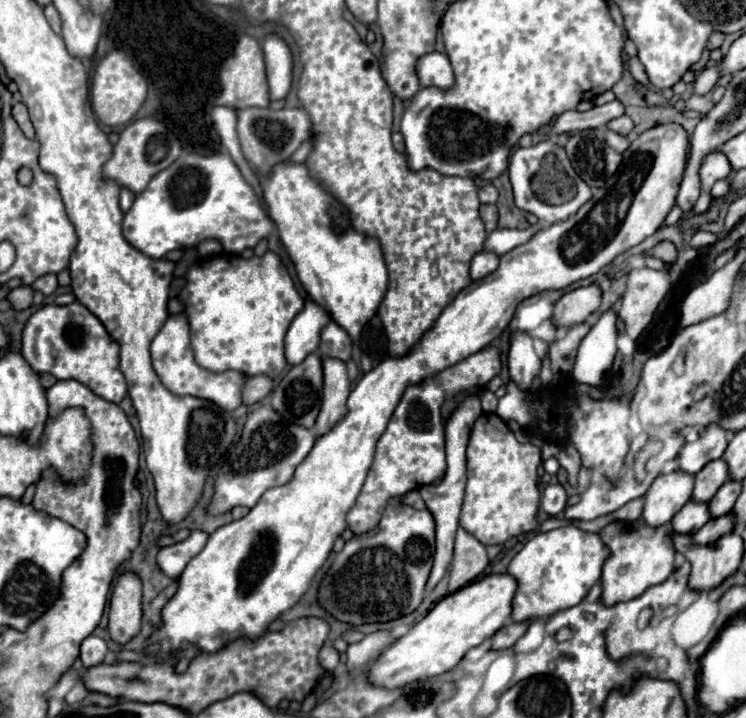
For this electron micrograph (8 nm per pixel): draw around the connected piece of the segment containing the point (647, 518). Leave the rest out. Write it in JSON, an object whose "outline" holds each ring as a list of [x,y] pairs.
{"outline":[[[682,470],[658,476],[646,492],[642,518],[648,526],[656,528],[668,524],[674,514],[692,498],[694,476]]]}

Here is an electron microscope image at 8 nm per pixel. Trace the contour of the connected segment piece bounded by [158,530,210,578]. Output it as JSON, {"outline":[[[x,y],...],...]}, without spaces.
{"outline":[[[194,530],[190,534],[190,538],[186,538],[184,542],[178,542],[174,546],[166,546],[158,552],[158,566],[162,568],[162,572],[170,578],[178,578],[184,570],[184,566],[196,556],[200,554],[200,550],[206,546],[210,534],[202,532],[202,530]]]}

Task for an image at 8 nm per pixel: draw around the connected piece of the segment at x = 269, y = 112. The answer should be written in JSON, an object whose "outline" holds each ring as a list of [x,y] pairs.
{"outline":[[[242,108],[238,114],[238,138],[246,160],[260,172],[270,170],[276,162],[288,160],[294,150],[312,136],[312,122],[304,108]]]}

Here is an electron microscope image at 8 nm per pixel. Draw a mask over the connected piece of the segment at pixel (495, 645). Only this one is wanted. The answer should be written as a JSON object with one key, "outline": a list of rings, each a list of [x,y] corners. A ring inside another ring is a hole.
{"outline":[[[528,620],[506,624],[504,628],[500,628],[500,630],[492,636],[492,650],[506,650],[506,648],[512,648],[512,646],[526,634],[528,626],[530,626]]]}

